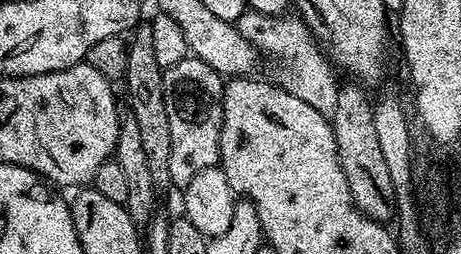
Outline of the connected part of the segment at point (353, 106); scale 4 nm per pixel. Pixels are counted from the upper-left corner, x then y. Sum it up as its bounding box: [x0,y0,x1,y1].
[332,83,396,222]

